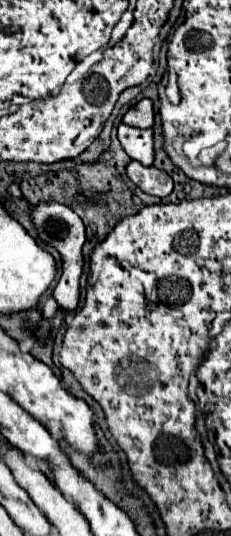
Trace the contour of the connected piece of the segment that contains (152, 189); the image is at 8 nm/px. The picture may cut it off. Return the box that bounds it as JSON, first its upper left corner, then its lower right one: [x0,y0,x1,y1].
[128,160,174,198]

